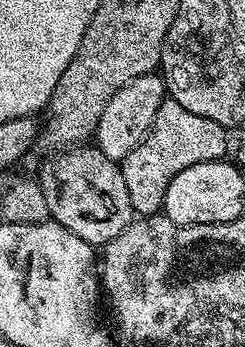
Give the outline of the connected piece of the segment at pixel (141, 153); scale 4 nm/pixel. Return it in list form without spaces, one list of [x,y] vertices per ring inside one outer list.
[[[166,97],[159,112],[155,112],[153,129],[149,131],[149,135],[120,163],[123,180],[127,180],[127,196],[131,196],[134,215],[158,213],[165,205],[167,184],[171,184],[171,180],[175,180],[175,176],[179,176],[183,168],[191,168],[191,164],[200,162],[224,159],[225,135],[227,130],[215,120],[187,112],[175,99]]]

